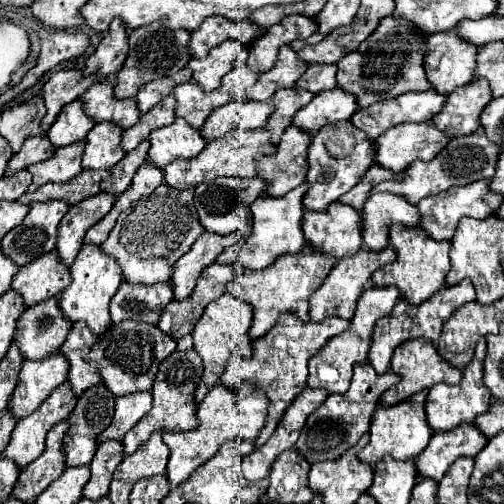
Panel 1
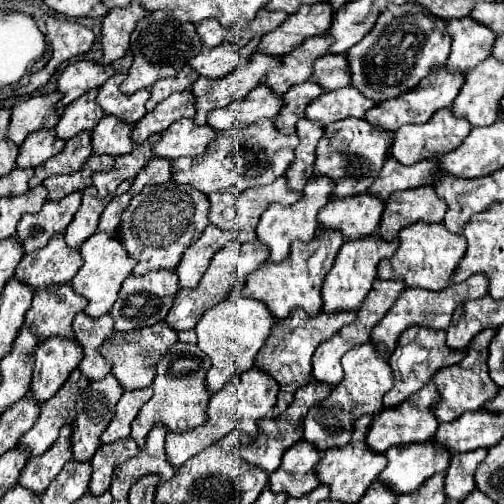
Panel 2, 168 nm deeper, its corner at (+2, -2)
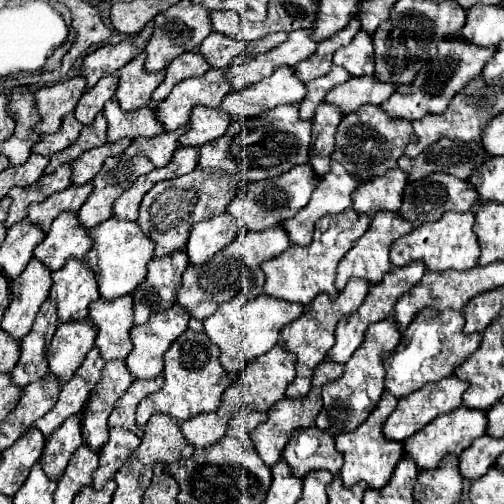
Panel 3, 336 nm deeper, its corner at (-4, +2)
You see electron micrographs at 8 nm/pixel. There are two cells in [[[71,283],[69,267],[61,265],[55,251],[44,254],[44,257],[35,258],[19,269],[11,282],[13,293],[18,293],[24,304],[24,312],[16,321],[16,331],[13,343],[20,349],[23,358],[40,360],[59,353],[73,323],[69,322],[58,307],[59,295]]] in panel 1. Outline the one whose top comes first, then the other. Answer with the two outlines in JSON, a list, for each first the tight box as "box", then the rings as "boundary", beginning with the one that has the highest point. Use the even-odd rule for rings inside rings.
[{"box":[11,251,69,307],"boundary":[[[52,251],[20,268],[12,279],[11,289],[19,294],[24,307],[29,307],[59,297],[69,283],[69,267],[61,265],[56,252]]]},{"box":[13,297,73,360],"boundary":[[[57,297],[44,300],[35,306],[25,307],[22,315],[16,321],[16,331],[13,343],[20,349],[23,358],[29,360],[40,360],[59,353],[64,344],[73,323],[69,322],[58,307]]]}]

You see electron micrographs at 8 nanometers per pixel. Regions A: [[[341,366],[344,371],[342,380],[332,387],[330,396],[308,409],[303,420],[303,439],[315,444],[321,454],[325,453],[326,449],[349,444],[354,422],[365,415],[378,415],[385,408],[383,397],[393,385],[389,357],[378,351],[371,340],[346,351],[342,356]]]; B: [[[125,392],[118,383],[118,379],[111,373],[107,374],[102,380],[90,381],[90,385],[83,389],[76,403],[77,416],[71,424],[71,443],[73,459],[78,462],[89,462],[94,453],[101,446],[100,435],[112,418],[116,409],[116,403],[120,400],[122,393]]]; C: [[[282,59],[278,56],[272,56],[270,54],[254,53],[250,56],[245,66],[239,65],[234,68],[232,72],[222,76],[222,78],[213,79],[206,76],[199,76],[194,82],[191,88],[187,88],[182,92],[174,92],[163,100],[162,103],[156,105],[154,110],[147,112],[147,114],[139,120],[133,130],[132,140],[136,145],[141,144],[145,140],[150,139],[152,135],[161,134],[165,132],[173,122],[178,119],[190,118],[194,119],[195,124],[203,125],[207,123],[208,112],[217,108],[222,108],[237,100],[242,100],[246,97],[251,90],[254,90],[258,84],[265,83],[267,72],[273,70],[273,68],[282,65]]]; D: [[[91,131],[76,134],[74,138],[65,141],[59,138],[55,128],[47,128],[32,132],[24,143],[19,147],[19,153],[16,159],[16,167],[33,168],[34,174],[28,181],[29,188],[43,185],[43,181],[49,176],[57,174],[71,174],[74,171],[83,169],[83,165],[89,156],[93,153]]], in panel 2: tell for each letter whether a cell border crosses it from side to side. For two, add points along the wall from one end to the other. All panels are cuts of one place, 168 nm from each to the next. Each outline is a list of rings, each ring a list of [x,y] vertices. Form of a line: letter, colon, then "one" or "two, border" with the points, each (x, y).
A: one
B: one
C: two, border (191, 88), (195, 98), (193, 118)
D: two, border (66, 141), (61, 150), (33, 169)

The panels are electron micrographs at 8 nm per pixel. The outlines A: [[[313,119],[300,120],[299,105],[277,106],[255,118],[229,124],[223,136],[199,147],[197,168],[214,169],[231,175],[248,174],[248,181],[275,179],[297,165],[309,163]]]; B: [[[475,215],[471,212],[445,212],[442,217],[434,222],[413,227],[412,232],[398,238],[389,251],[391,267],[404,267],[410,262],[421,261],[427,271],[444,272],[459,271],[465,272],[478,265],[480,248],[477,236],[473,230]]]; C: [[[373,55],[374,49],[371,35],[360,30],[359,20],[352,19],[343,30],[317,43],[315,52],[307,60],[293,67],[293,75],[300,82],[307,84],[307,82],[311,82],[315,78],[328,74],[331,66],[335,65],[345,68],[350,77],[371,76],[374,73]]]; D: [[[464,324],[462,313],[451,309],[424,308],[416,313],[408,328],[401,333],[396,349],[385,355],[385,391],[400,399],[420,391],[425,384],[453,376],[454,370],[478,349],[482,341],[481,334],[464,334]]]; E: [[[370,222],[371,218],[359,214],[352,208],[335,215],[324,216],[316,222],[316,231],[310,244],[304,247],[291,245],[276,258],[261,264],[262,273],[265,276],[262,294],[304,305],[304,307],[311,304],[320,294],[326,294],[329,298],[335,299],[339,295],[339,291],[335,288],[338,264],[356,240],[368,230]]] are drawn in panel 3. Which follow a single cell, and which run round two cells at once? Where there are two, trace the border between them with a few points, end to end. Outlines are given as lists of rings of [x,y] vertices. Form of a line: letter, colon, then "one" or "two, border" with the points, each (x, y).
A: one
B: one
C: two, border (359, 29), (346, 45), (341, 46), (332, 55), (331, 60), (333, 64)
D: one
E: one

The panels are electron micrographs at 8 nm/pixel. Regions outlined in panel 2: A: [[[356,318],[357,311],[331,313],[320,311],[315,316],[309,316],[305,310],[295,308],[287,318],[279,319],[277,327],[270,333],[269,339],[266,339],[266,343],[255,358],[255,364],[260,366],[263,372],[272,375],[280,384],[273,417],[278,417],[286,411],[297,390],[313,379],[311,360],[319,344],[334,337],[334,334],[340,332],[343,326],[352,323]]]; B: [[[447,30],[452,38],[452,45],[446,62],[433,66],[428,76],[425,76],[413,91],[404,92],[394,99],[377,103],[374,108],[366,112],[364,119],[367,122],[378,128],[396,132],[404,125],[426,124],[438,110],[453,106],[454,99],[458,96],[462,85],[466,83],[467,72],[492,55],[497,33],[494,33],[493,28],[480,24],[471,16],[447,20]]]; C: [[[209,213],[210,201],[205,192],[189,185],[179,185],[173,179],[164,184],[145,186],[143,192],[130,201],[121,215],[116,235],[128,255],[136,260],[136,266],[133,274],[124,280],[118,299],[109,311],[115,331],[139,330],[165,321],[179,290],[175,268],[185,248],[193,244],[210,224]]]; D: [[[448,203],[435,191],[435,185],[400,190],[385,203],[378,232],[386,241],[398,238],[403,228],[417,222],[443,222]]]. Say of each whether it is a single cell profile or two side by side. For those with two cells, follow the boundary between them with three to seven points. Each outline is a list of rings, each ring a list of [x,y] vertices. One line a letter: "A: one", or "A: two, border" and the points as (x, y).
A: one
B: two, border (445, 62), (447, 67), (458, 70), (464, 75)
C: two, border (174, 270), (152, 269), (146, 273), (133, 273)
D: one

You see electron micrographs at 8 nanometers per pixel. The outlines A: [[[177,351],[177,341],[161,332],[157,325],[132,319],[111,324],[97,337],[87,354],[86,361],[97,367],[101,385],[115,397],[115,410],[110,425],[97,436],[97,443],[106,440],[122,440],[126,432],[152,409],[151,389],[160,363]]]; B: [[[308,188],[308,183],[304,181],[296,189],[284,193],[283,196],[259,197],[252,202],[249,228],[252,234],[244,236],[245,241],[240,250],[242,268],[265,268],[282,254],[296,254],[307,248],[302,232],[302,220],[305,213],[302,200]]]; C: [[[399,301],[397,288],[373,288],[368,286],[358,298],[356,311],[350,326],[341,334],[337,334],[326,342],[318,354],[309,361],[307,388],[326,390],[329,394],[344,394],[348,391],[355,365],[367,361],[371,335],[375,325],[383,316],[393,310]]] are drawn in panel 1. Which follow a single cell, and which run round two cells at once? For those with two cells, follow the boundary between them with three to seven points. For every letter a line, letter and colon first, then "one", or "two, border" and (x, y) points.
A: two, border (150, 391), (139, 390), (115, 397)
B: one
C: one

